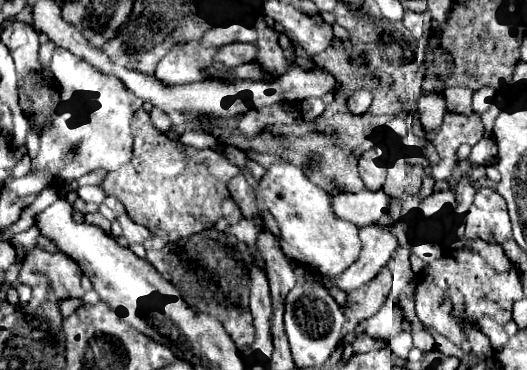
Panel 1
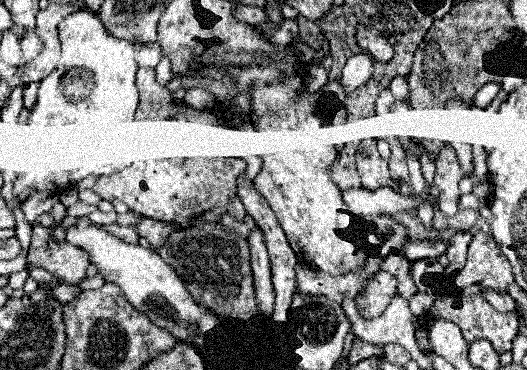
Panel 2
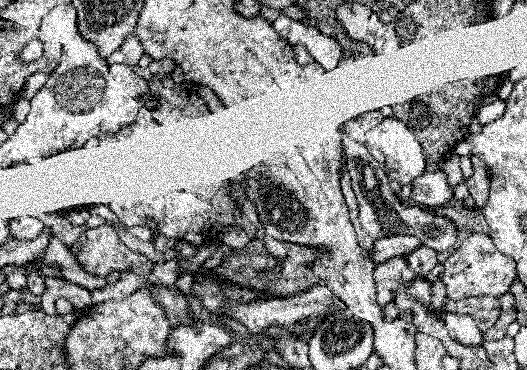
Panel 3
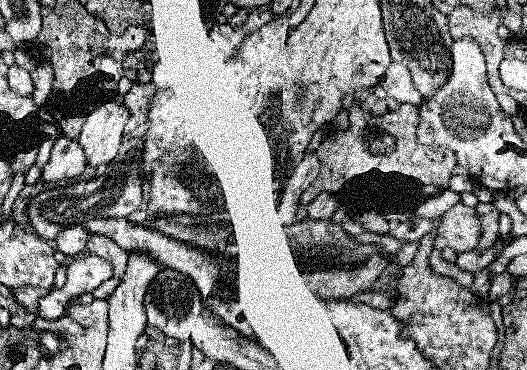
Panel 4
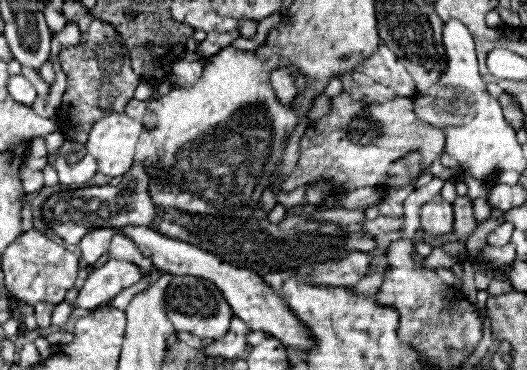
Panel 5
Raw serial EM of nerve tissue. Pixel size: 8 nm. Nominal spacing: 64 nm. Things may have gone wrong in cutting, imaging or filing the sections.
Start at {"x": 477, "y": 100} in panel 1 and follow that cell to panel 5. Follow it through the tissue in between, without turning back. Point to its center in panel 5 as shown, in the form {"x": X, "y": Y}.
{"x": 20, "y": 89}

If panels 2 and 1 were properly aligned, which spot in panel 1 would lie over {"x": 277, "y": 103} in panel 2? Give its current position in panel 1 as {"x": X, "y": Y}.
{"x": 275, "y": 133}

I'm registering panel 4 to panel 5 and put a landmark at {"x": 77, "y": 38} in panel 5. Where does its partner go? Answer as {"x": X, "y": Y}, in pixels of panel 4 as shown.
{"x": 72, "y": 25}

